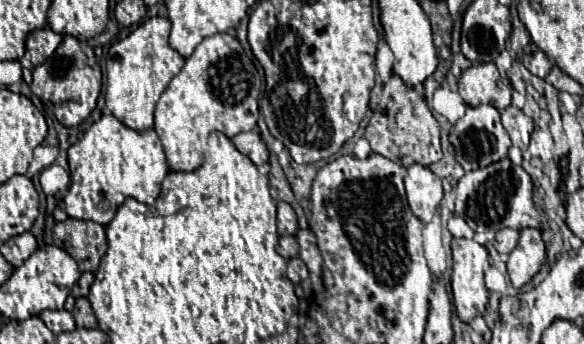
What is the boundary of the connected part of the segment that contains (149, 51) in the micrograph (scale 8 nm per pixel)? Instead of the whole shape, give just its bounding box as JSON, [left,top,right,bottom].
[105,17,185,131]

